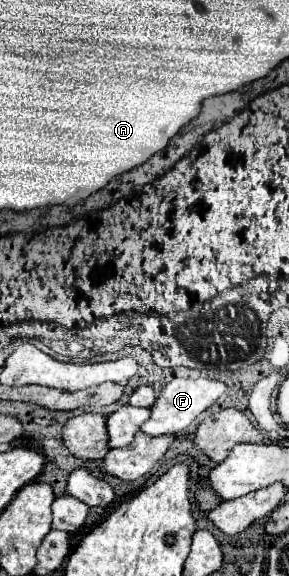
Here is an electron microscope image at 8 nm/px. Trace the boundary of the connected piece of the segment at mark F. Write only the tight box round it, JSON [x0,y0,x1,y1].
[142,378,228,436]

